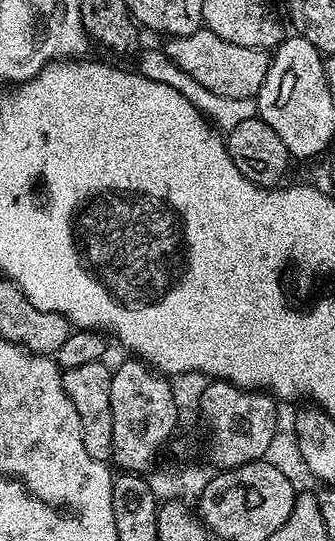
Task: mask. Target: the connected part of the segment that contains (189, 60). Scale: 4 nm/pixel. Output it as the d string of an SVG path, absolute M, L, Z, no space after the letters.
M201 29L189 35L174 35L163 44L162 50L182 69L195 77L205 89L218 93L218 97L246 97L255 99L262 81L266 79L270 55L263 47L234 45L218 33Z

